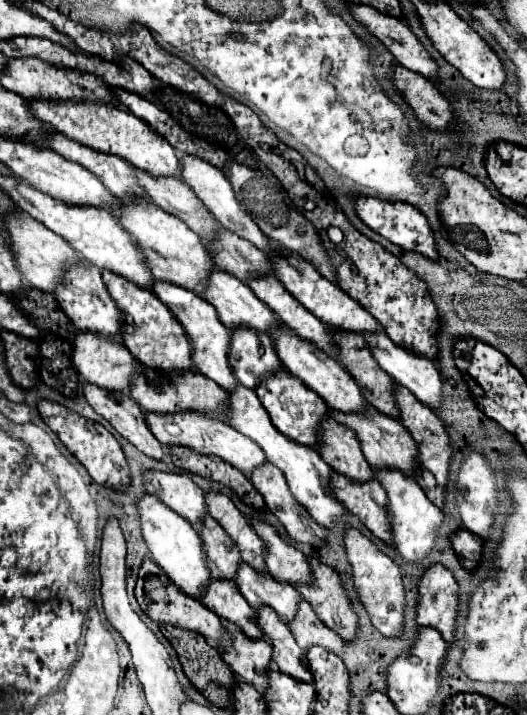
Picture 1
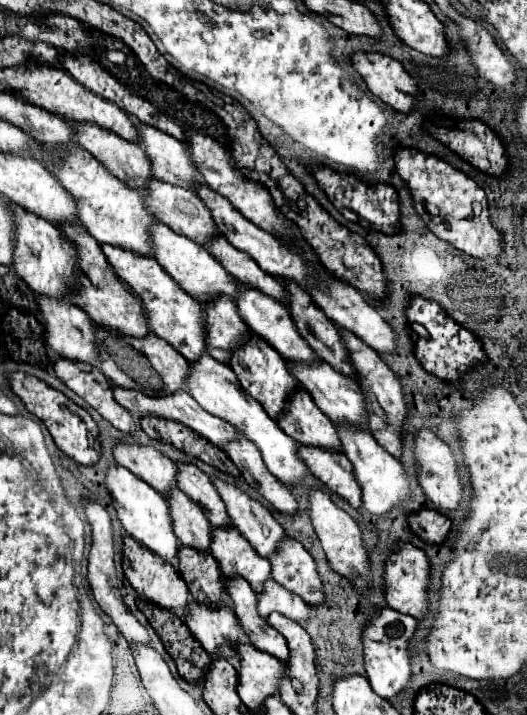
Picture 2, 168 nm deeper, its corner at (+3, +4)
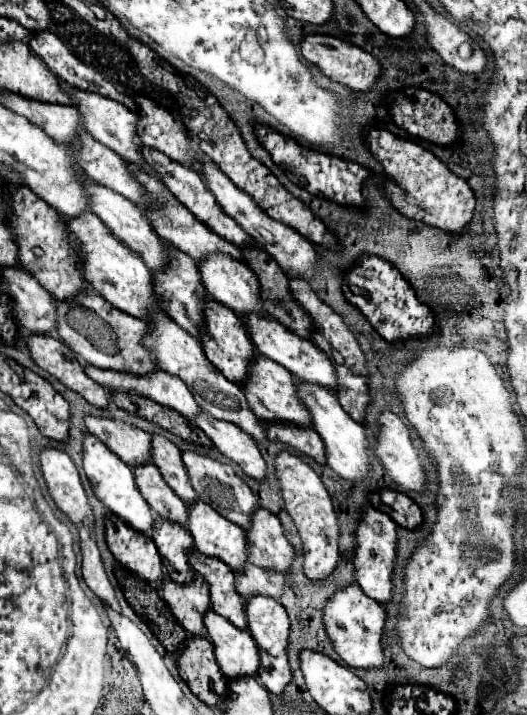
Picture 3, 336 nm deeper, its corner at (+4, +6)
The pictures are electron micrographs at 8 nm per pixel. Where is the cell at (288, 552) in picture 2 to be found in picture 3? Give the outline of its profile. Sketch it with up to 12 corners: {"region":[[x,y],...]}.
{"region":[[263,508],[247,530],[251,564],[291,572],[295,548]]}

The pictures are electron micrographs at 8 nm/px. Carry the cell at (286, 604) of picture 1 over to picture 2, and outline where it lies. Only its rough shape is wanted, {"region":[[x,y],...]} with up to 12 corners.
{"region":[[232,526],[210,530],[224,576],[262,592],[270,562]]}

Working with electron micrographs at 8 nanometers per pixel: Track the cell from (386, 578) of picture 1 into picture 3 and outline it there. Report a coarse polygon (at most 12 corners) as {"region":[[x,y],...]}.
{"region":[[289,452],[277,478],[303,540],[305,574],[339,556],[339,518],[321,478]]}

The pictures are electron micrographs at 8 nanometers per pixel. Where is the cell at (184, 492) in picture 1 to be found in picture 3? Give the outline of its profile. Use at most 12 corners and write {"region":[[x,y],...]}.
{"region":[[87,416],[97,436],[127,466],[153,464],[151,434]]}

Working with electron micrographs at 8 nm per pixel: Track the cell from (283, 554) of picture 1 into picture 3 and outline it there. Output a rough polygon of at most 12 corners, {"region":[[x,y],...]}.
{"region":[[183,452],[199,498],[243,530],[259,500],[229,464]]}

